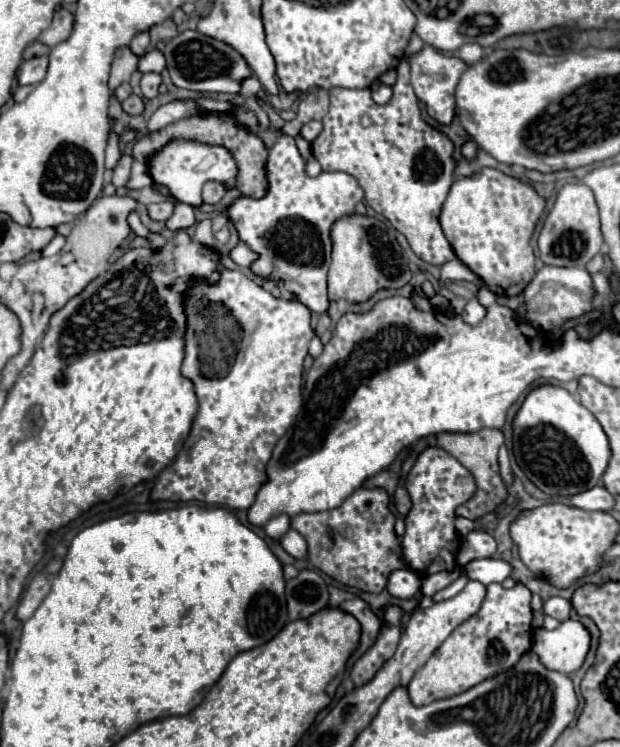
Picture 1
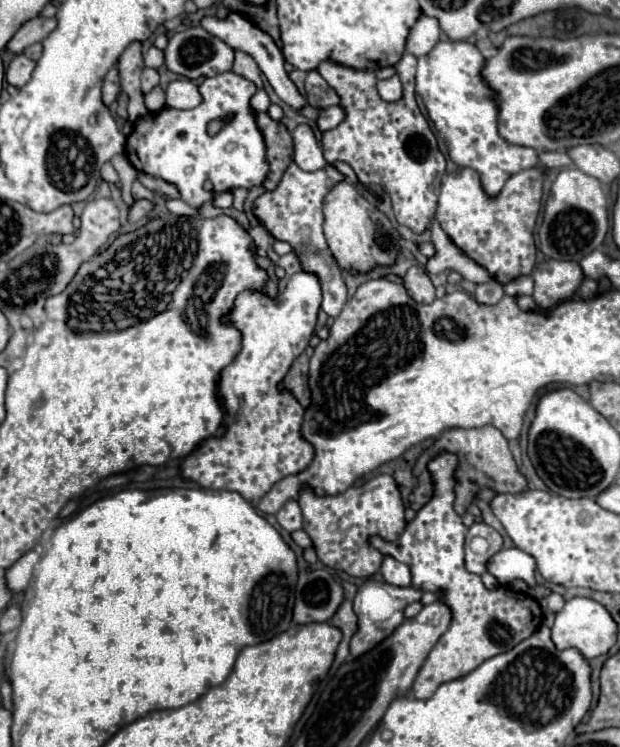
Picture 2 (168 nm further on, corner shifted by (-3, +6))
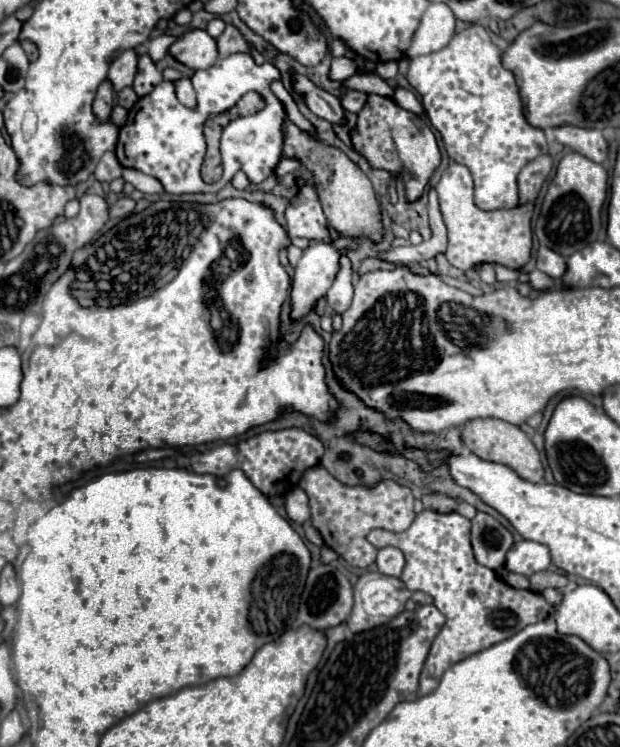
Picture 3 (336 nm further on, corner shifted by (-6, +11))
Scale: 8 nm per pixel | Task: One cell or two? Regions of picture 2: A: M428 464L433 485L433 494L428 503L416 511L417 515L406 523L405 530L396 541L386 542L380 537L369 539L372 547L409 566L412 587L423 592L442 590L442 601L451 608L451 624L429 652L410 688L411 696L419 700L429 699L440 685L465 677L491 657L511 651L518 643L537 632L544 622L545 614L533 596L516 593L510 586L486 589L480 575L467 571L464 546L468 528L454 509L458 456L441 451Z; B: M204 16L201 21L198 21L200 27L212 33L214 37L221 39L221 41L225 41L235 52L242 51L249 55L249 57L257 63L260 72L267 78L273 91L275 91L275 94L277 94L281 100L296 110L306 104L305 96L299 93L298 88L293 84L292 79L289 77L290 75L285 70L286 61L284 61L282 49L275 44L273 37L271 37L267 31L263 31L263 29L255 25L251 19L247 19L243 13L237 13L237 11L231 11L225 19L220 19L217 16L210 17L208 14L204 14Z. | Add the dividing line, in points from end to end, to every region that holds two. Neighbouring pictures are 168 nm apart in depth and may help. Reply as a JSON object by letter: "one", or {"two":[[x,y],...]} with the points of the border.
{"A":"one","B":"one"}

